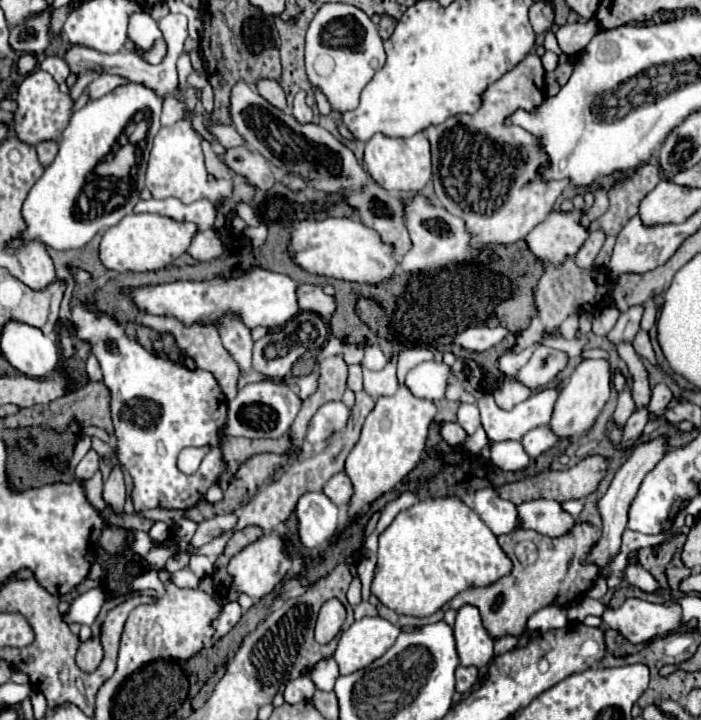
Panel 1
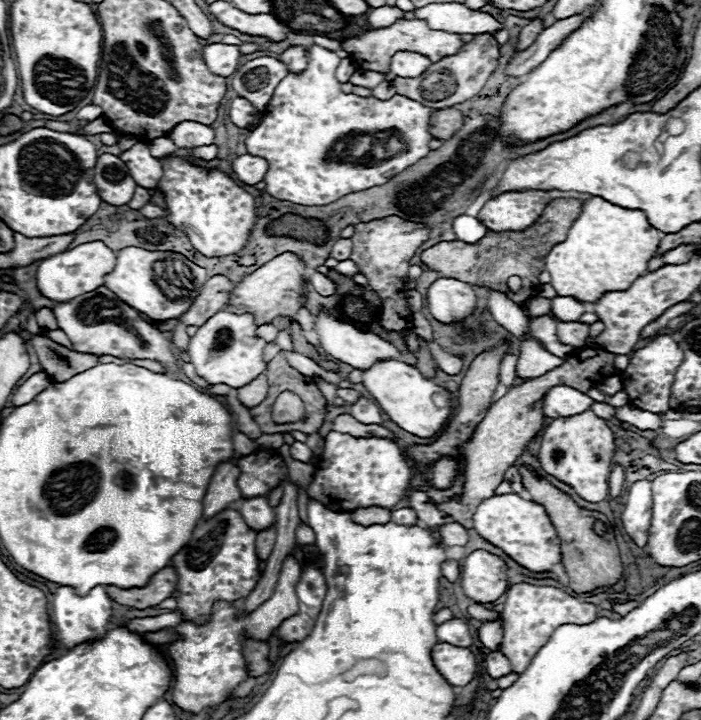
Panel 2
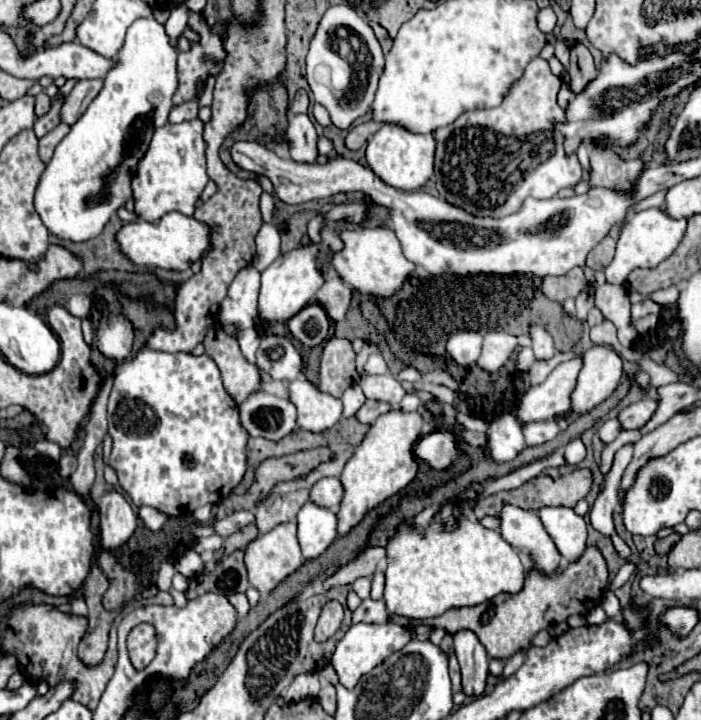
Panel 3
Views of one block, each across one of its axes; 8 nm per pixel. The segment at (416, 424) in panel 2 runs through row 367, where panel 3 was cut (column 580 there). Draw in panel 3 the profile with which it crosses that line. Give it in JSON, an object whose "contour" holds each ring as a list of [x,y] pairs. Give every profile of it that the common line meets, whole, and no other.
{"contour":[[[592,346],[584,354],[584,366],[572,394],[572,410],[580,416],[604,402],[620,384],[622,358],[610,346]]]}

